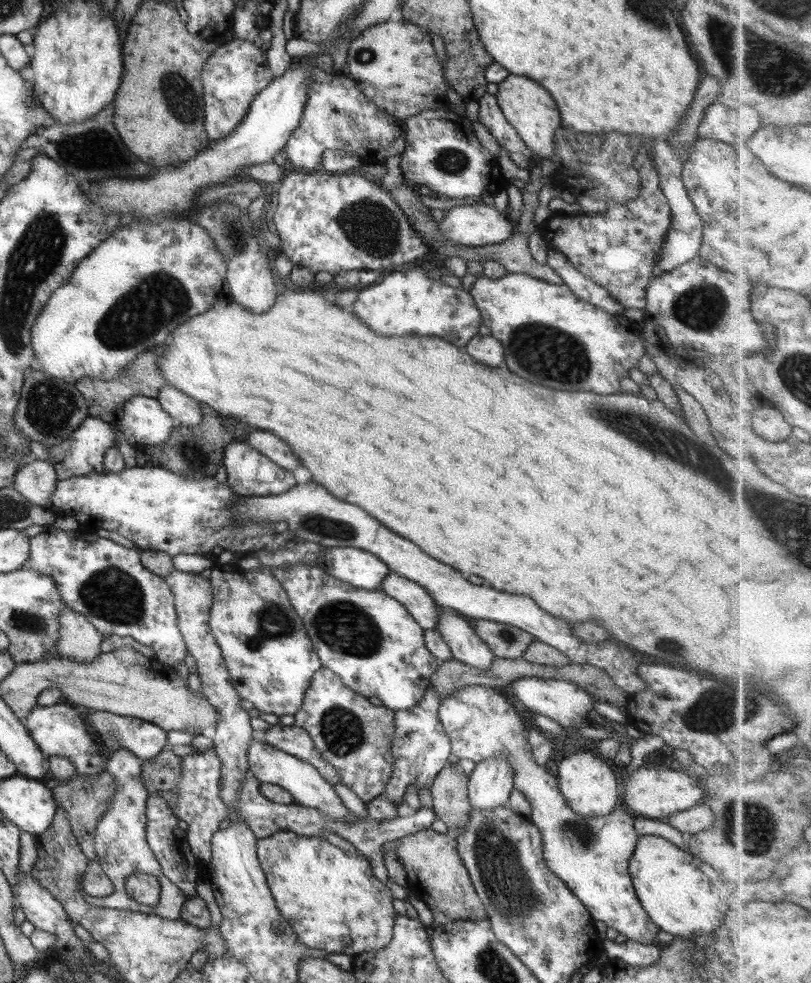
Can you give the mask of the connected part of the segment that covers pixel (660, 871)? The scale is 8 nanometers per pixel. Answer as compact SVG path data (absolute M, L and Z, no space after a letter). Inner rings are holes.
M652 835L639 836L634 854L628 860L628 870L636 896L652 922L660 930L674 936L688 938L694 942L705 939L723 923L732 907L730 881L710 864L668 842L666 838Z

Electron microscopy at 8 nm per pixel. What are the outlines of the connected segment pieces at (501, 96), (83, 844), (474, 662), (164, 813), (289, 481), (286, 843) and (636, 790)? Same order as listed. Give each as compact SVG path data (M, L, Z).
M509 73L498 83L496 98L506 120L516 129L524 144L538 158L556 154L556 128L562 126L560 113L552 95L540 84L525 76Z
M105 770L102 771L102 773L98 773L98 775L94 775L94 777L75 775L72 776L67 783L62 783L54 787L53 797L66 814L75 837L80 842L79 846L90 862L96 862L96 860L98 860L92 840L94 829L96 829L98 820L107 810L107 806L112 803L112 797L114 797L114 793L116 793L116 787L118 786L116 786L114 776Z
M442 607L436 631L450 647L454 659L478 670L488 670L497 657L476 634L469 620L452 609Z
M152 793L148 797L146 817L148 820L146 841L148 841L149 847L152 849L158 862L160 862L164 876L175 882L176 886L179 886L180 890L183 890L188 897L196 896L196 884L199 880L196 864L199 860L193 856L188 841L186 841L188 831L180 828L180 820L158 793Z
M234 442L224 450L224 466L227 473L227 485L230 486L230 489L243 497L276 496L276 494L284 494L296 486L293 472L281 468L272 462L272 459L244 442Z
M288 831L276 832L276 834L272 834L269 838L259 838L258 842L256 842L256 854L260 866L264 871L272 896L275 898L278 910L292 925L294 932L296 932L298 936L298 940L304 943L304 946L319 948L319 950L324 950L327 954L346 954L352 956L354 954L361 954L362 952L375 952L376 950L381 950L381 948L386 947L386 945L390 943L390 939L393 937L393 928L397 915L396 910L394 910L392 906L394 898L392 897L389 884L382 884L382 882L374 876L370 862L362 856L341 850L322 836L320 836L320 838L318 838L318 836L300 836L300 834L296 834L296 832Z
M644 763L632 774L622 768L621 775L624 780L624 806L635 817L666 820L668 816L685 812L696 804L703 804L704 787L700 778L693 777L678 767L670 769Z

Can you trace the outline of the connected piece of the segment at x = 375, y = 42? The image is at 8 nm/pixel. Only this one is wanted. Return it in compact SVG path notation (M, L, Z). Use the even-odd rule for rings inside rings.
M388 20L362 30L349 42L346 65L348 76L366 98L396 118L406 119L422 110L439 110L444 106L447 84L432 47L432 36L427 29L411 22Z

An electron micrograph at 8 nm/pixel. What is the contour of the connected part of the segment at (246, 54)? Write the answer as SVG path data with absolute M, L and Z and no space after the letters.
M233 38L212 51L202 69L201 81L204 100L204 128L211 141L222 140L234 132L234 128L246 116L254 97L272 82L272 70L268 67L265 46Z

